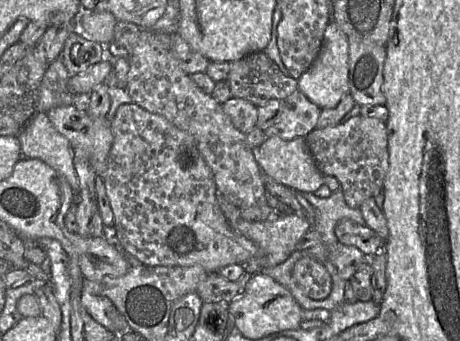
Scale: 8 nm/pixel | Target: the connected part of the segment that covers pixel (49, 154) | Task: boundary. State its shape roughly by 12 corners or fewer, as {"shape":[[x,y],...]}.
{"shape":[[37,112],[18,134],[23,157],[38,158],[74,193],[73,148]]}

